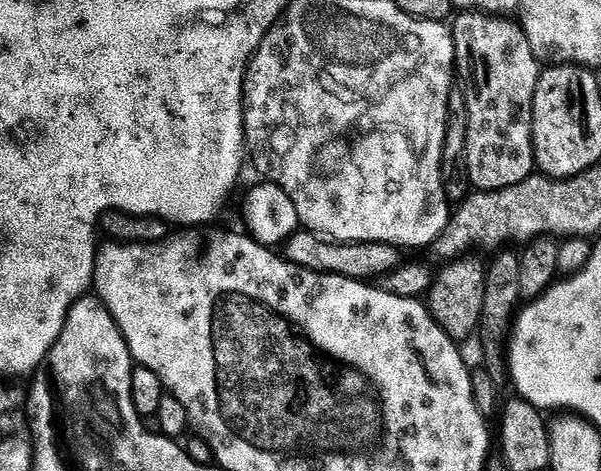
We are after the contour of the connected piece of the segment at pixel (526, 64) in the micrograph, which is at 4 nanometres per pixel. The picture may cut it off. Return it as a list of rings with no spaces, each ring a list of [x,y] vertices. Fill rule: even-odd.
[[[517,22],[517,42],[455,42],[455,59],[471,59],[470,83],[487,88],[488,96],[475,100],[471,108],[487,121],[483,129],[471,132],[472,144],[467,152],[476,160],[471,176],[476,189],[492,192],[521,182],[533,168],[533,145],[531,143],[531,107],[537,90],[541,62],[525,38],[522,24]],[[487,64],[487,68],[479,68]],[[495,116],[495,117],[494,117]],[[492,119],[492,120],[491,120]]]

